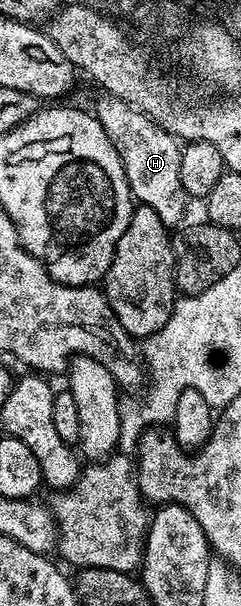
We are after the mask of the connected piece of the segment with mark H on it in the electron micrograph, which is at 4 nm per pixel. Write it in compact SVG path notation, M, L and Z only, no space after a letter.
M101 95L94 107L96 121L106 130L106 138L124 163L124 173L137 205L154 210L165 226L173 226L184 216L190 198L184 193L180 173L181 141L160 124L154 123L145 112L117 96Z

